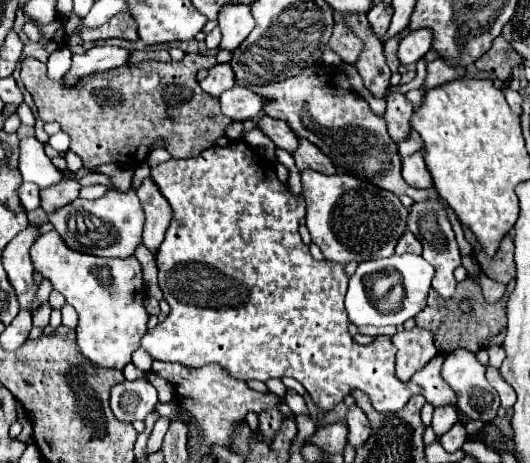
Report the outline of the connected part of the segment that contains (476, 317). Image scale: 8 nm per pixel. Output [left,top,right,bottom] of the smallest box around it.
[414,278,510,352]

